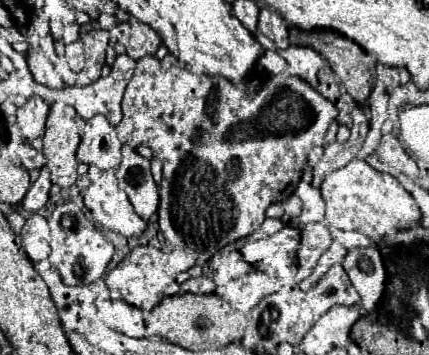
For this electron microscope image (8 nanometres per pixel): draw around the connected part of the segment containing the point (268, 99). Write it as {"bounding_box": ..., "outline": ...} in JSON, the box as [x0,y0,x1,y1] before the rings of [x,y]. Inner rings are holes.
{"bounding_box":[106,54,338,310],"outline":[[[166,54],[160,60],[154,56],[144,56],[136,62],[136,72],[128,82],[122,100],[124,118],[116,126],[116,132],[120,140],[128,142],[130,146],[148,146],[160,160],[164,174],[160,182],[162,204],[158,208],[160,228],[174,228],[178,248],[164,252],[154,247],[136,246],[130,250],[130,254],[106,274],[106,286],[112,300],[124,300],[142,310],[152,310],[160,302],[160,296],[176,294],[180,286],[176,282],[178,272],[190,270],[194,264],[204,264],[208,256],[212,258],[212,254],[226,244],[232,244],[236,238],[258,230],[272,200],[282,198],[284,188],[294,186],[294,182],[300,180],[308,152],[324,144],[326,130],[338,116],[336,106],[308,82],[292,76],[290,72],[276,76],[268,72],[256,74],[260,78],[256,86],[236,88],[222,76],[186,72],[174,54]],[[178,218],[182,218],[182,224],[188,224],[188,228],[194,228],[194,236],[182,236]]]}

